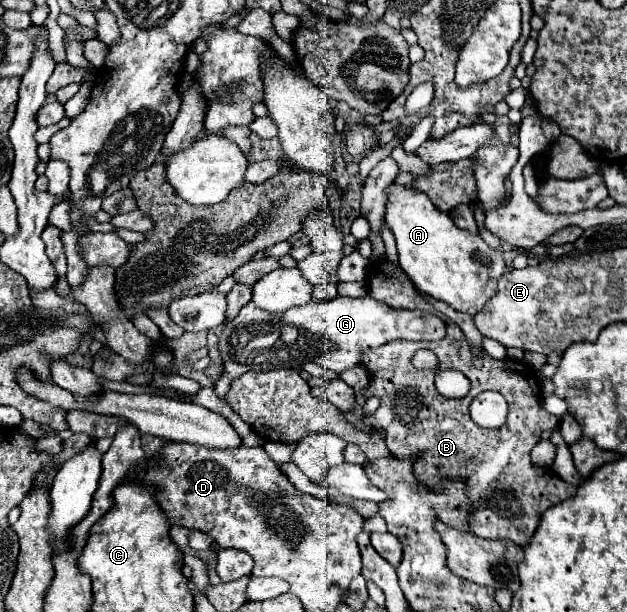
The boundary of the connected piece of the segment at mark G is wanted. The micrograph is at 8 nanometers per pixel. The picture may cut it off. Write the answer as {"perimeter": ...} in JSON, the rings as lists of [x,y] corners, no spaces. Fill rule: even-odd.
{"perimeter":[[[370,294],[364,298],[338,296],[330,302],[308,302],[300,308],[292,308],[282,314],[266,314],[264,310],[248,302],[240,314],[226,322],[220,334],[220,356],[224,362],[224,374],[216,382],[216,396],[226,398],[230,382],[248,372],[266,372],[278,368],[300,368],[306,362],[318,362],[322,368],[340,374],[346,368],[360,364],[366,350],[378,348],[392,340],[442,340],[446,324],[422,310],[390,308],[384,302],[374,300]]]}

